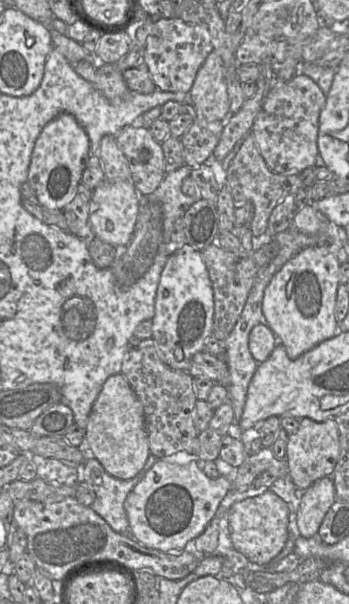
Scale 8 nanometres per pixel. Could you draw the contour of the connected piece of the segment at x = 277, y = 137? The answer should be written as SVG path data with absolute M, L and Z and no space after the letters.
M296 73L289 81L275 81L259 112L251 133L268 167L281 175L300 174L318 165L319 117L326 102L321 88L303 73Z

